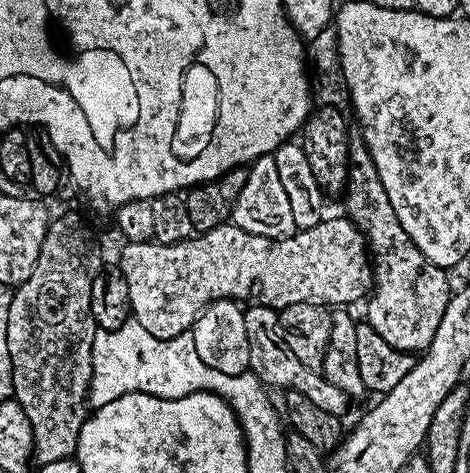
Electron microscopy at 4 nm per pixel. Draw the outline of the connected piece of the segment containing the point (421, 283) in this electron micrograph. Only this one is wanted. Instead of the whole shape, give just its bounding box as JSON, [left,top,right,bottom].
[347,132,449,352]

